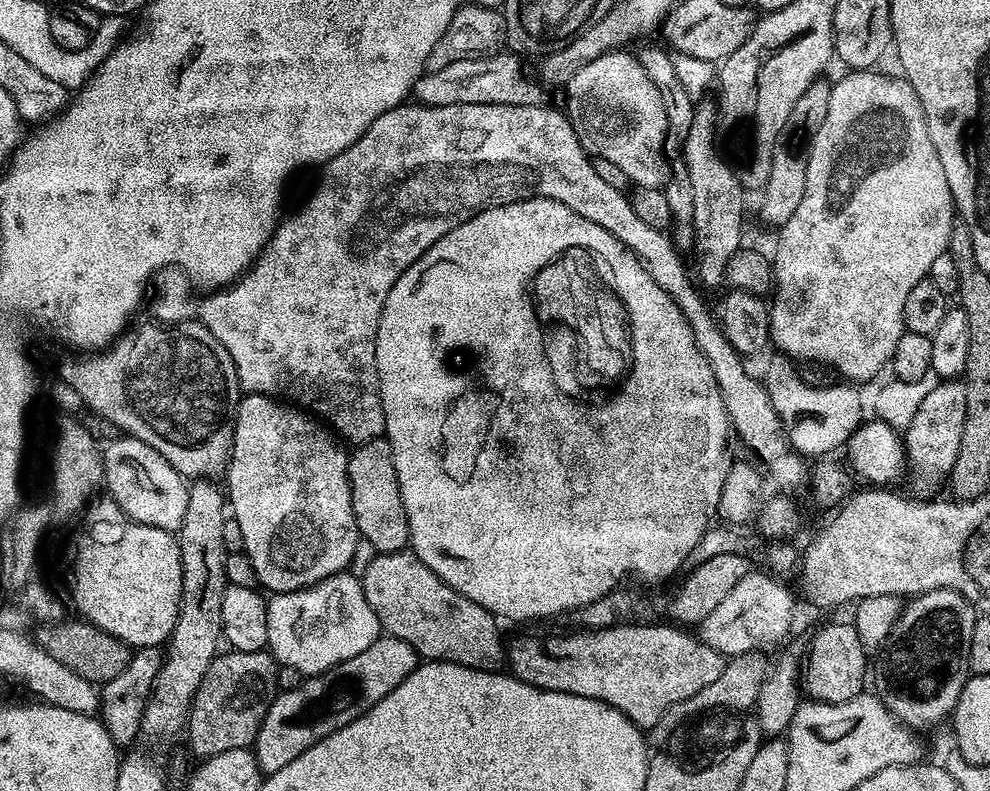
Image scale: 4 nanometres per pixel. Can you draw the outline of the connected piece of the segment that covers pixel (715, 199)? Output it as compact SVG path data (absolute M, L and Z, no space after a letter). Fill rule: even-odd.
M697 126L690 130L690 136L685 142L682 157L683 162L689 168L691 187L694 193L694 212L690 223L690 228L693 228L692 244L696 247L696 268L694 264L694 272L698 280L698 275L700 275L701 281L699 280L699 283L705 289L707 289L706 287L716 288L719 284L725 283L724 275L728 269L730 258L734 258L734 254L741 251L742 248L740 239L744 236L744 196L746 196L746 190L738 182L733 167L726 163L726 160L724 164L719 150L716 149L715 142L708 137L708 132L703 126Z

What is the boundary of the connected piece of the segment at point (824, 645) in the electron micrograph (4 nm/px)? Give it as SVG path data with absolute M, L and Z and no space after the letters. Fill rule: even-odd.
M855 623L828 624L816 632L808 648L808 669L802 672L803 691L809 692L813 701L837 704L861 695L864 688L864 671L868 668L866 650L856 633Z

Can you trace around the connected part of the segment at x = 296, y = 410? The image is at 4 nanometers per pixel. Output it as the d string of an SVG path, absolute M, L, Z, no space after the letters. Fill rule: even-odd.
M248 394L241 399L240 405L236 407L236 422L232 426L232 450L226 465L226 473L228 472L226 500L230 505L230 516L237 520L241 531L243 552L249 556L250 562L253 563L257 581L261 585L265 584L270 590L269 593L297 592L303 588L311 587L312 584L320 584L331 576L339 576L347 569L344 567L355 558L356 547L361 547L362 537L354 518L352 491L348 481L349 453L343 452L339 443L341 444L341 441L317 417L291 403L281 402L270 396Z

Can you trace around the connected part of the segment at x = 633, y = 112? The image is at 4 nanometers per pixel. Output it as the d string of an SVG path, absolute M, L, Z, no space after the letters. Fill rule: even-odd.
M611 50L582 66L570 78L566 86L568 92L568 108L566 115L572 123L574 134L589 156L601 156L616 165L631 178L633 185L647 183L652 186L664 186L668 180L669 161L664 155L664 139L666 138L666 110L662 102L662 94L658 94L658 86L650 82L650 74L642 70L639 59L628 50Z

